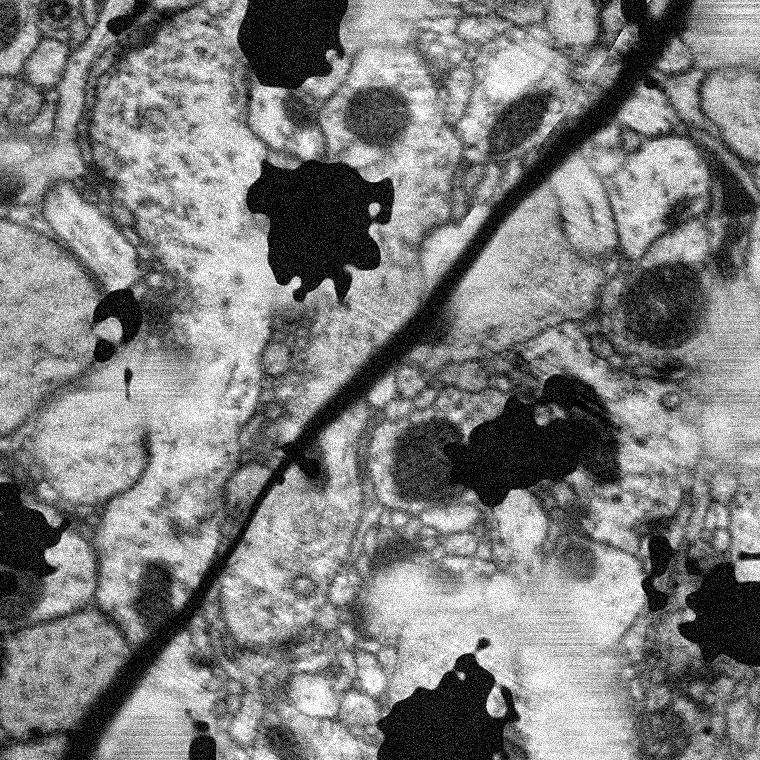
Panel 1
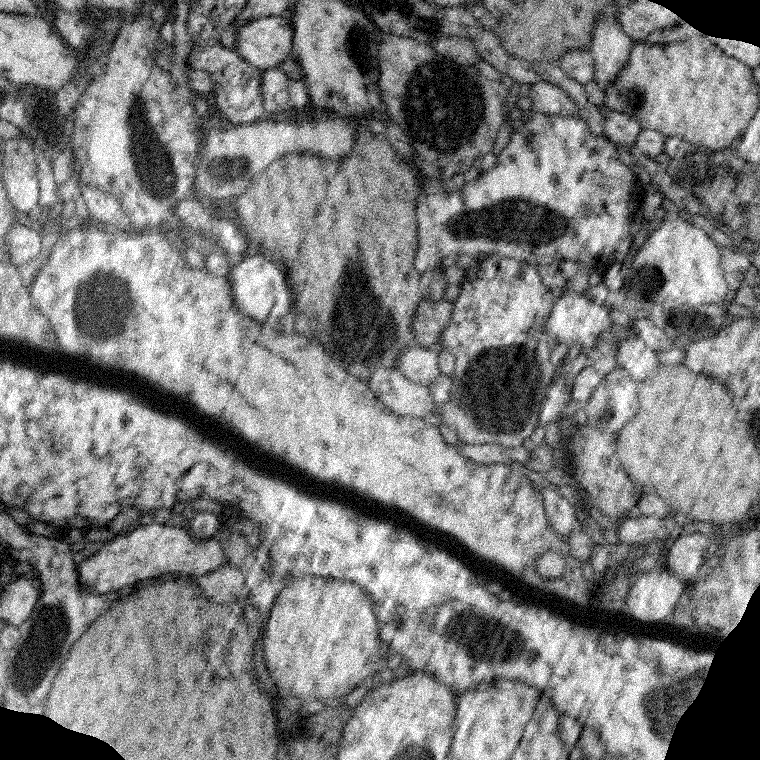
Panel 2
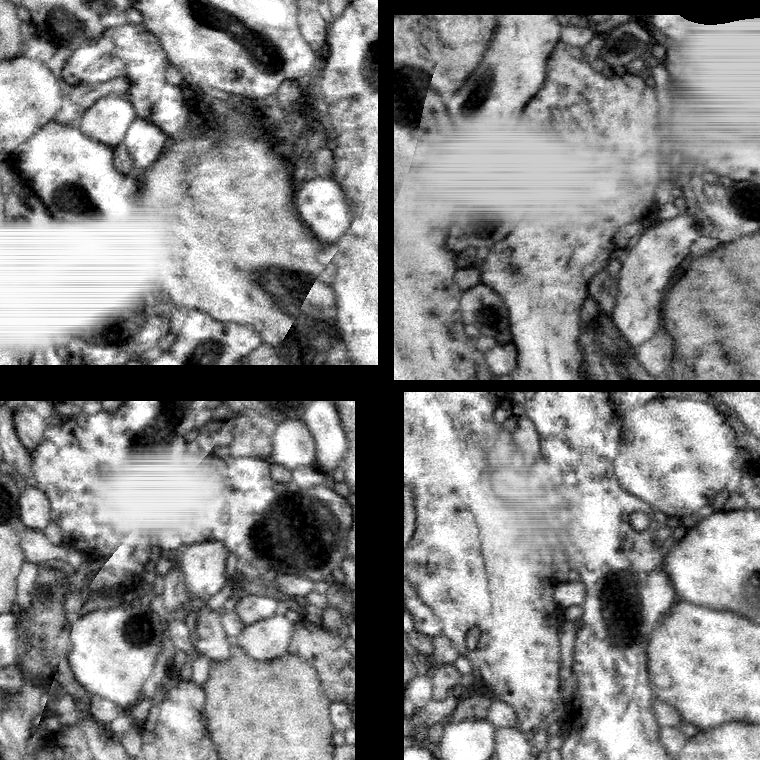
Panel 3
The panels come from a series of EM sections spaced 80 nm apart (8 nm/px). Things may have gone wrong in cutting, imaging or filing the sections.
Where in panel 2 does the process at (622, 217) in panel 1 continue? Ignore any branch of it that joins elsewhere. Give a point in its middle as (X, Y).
(337, 45)

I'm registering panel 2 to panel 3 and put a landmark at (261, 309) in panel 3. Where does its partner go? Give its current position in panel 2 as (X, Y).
(385, 267)

